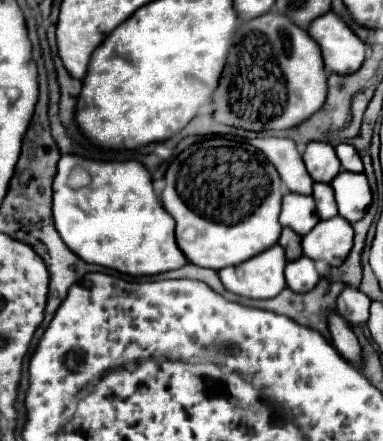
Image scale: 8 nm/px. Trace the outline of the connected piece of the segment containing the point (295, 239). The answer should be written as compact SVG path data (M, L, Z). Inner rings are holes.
M283 228L281 238L279 238L279 244L283 246L287 260L297 260L303 254L301 252L301 236L295 234L291 228Z

